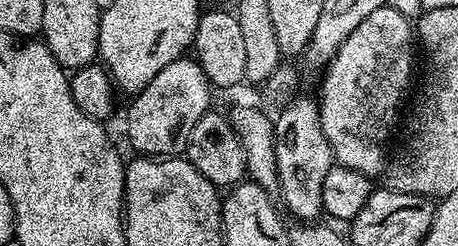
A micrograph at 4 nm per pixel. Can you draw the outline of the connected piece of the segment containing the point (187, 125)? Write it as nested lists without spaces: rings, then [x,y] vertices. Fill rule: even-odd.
[[[181,58],[162,66],[142,91],[131,97],[128,108],[128,140],[133,153],[157,158],[176,158],[188,145],[194,122],[209,111],[214,95],[202,66],[194,58]]]

